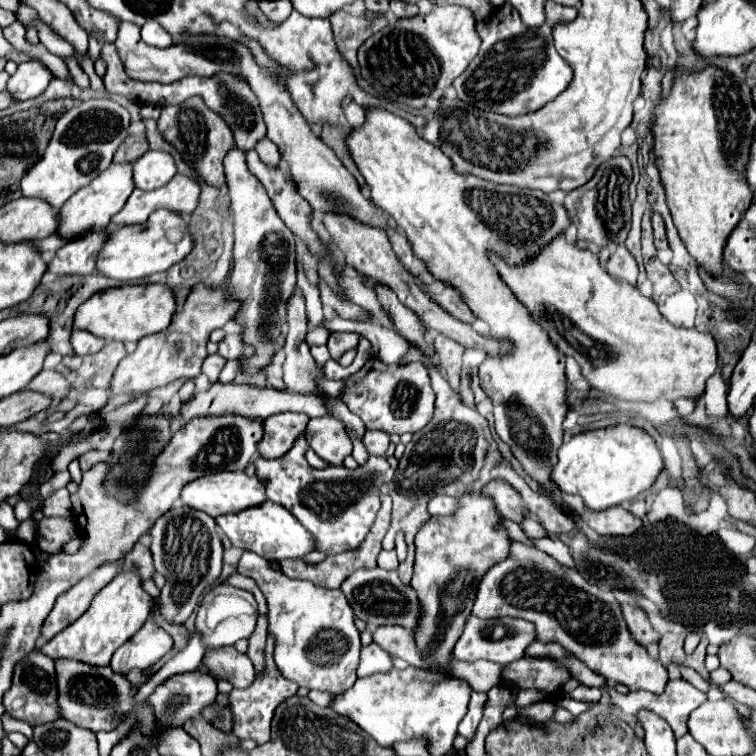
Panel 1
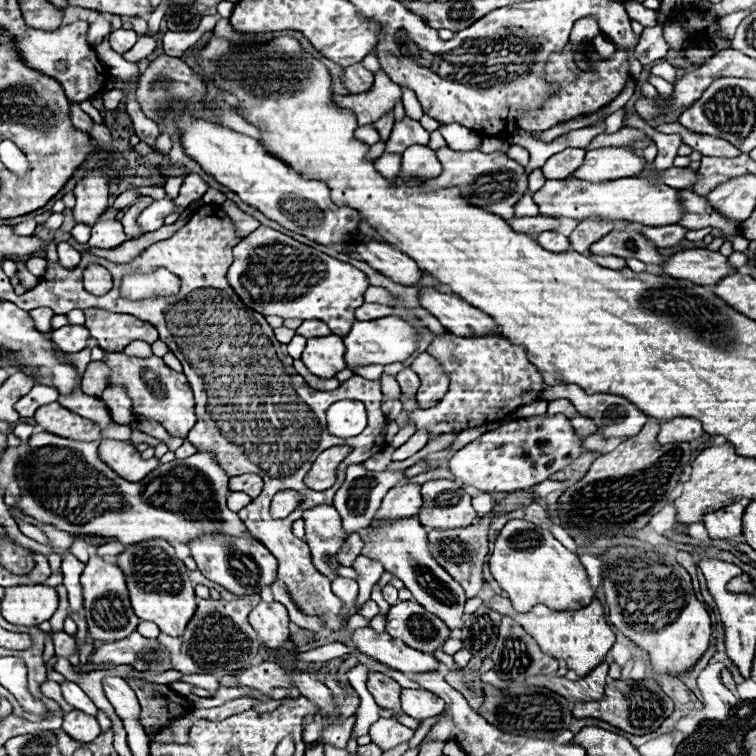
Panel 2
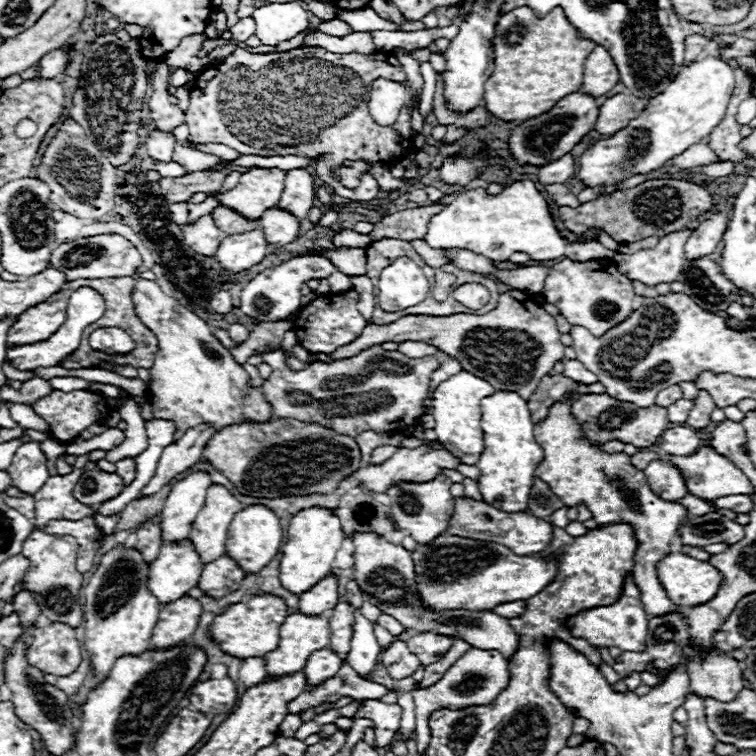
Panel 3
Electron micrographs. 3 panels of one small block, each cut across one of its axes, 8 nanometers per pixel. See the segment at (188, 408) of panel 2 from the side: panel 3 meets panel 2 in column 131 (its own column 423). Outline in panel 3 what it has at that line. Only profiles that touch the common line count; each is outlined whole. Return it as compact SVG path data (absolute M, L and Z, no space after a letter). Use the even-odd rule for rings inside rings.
M370 346L352 358L336 360L332 364L314 362L300 372L286 366L282 348L258 356L272 366L266 400L274 406L276 416L322 424L348 436L358 436L364 430L388 432L410 426L422 414L422 400L428 392L430 374L438 366L436 356L414 360L402 352L384 350L382 346ZM386 362L392 362L388 370Z

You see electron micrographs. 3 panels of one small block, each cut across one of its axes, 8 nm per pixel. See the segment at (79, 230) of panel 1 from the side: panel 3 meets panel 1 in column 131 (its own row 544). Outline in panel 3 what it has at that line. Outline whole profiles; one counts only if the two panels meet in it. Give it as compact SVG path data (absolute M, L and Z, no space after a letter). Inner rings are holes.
M190 538L168 542L160 548L158 558L150 562L148 588L162 604L168 604L194 588L202 570L204 562Z

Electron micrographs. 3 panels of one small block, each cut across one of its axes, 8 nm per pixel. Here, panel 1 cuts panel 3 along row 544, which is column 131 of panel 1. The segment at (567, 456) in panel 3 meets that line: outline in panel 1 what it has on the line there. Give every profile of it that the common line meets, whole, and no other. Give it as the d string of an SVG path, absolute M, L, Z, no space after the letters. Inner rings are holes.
M148 620L126 644L122 644L114 652L110 668L120 674L126 674L134 668L146 670L148 666L158 662L170 648L172 648L172 636L156 622L152 624L152 620Z

